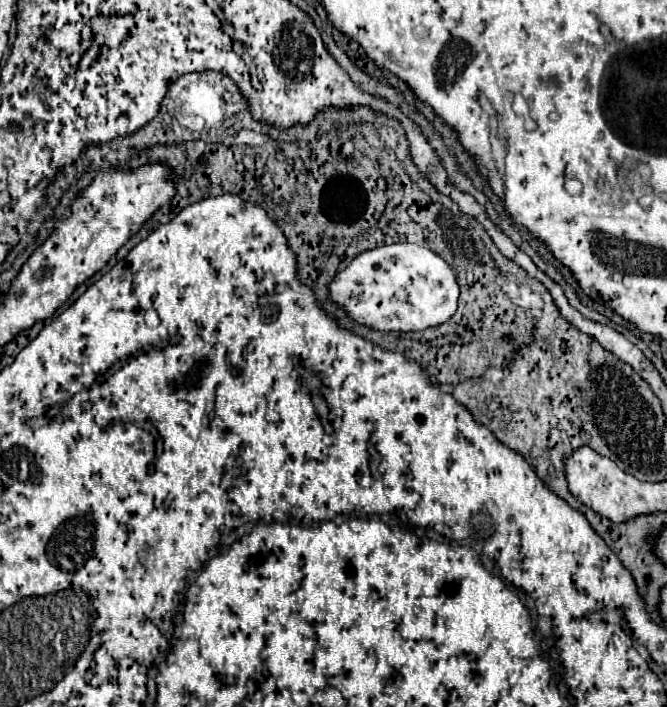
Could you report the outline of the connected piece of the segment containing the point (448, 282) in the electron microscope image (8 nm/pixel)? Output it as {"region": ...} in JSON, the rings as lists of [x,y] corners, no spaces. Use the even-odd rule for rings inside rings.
{"region":[[[390,244],[366,250],[330,284],[330,296],[360,324],[390,332],[414,332],[448,322],[458,308],[460,288],[450,264],[420,244]]]}

